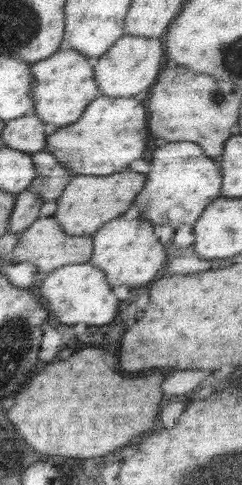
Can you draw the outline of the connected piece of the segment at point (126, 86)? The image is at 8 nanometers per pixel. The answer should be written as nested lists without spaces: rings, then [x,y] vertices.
[[[123,35],[105,54],[93,61],[93,77],[103,96],[111,98],[131,98],[147,96],[151,86],[161,73],[161,63],[165,61],[166,50],[160,38]]]

